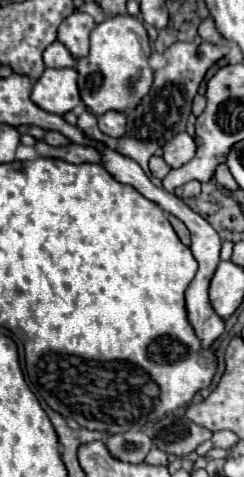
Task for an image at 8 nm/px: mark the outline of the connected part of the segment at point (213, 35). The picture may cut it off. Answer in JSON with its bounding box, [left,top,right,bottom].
[198,18,220,44]

